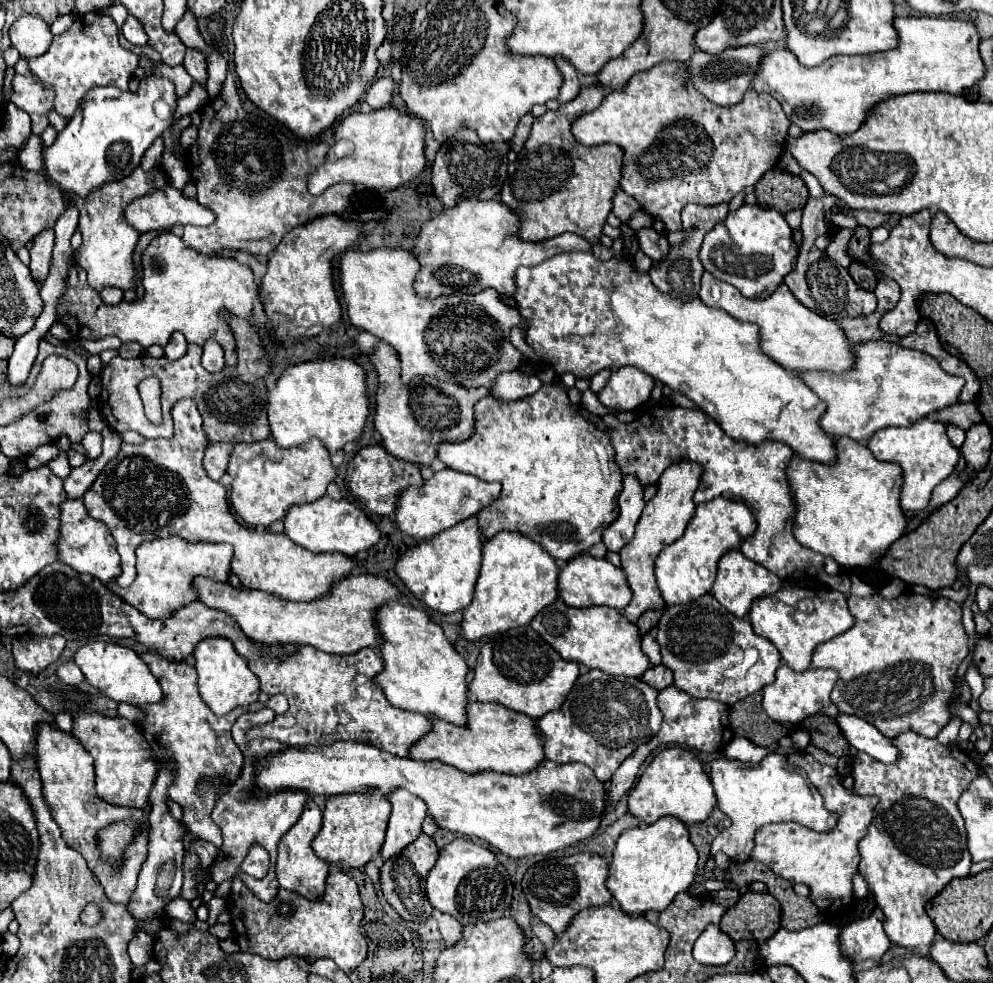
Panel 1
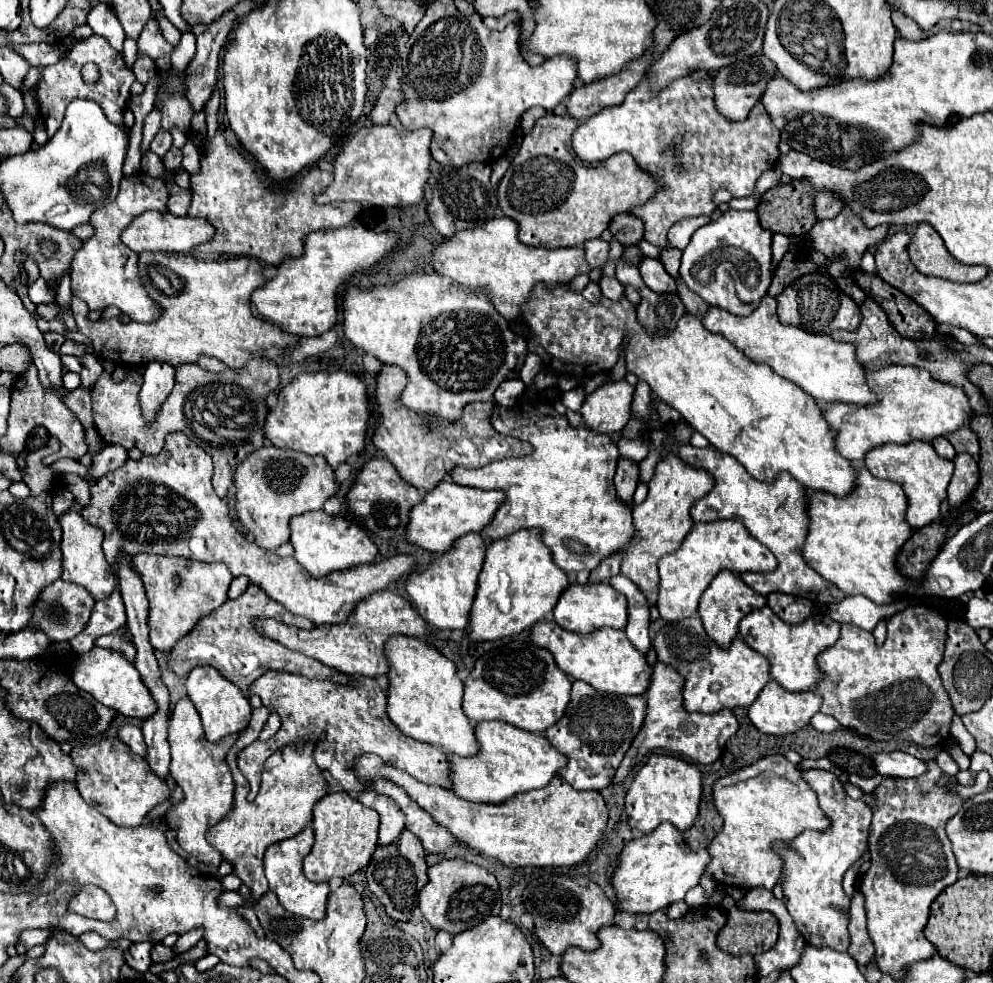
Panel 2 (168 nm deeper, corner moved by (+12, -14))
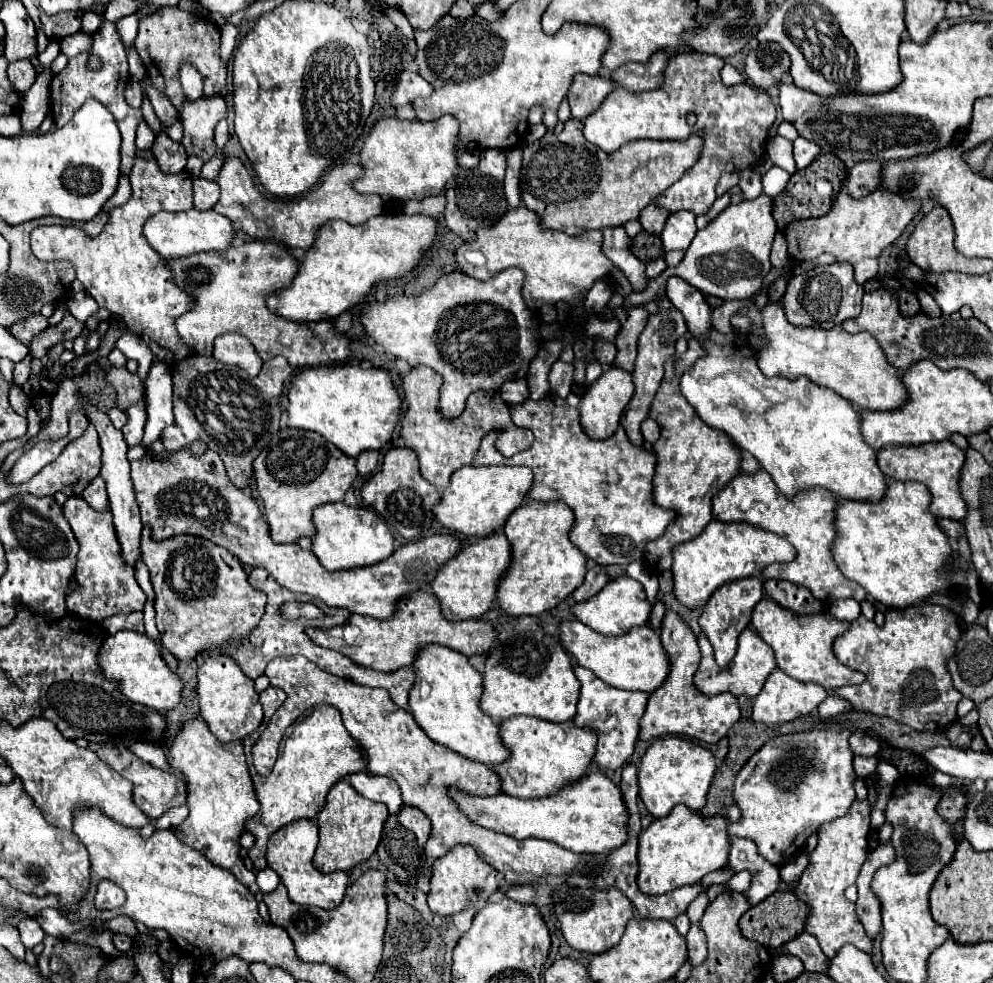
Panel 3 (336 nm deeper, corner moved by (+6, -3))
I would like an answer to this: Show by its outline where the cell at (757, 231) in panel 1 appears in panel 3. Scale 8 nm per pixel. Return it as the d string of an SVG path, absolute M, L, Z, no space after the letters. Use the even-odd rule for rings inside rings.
M760 195L752 201L728 205L714 221L696 233L684 259L678 267L666 269L668 275L678 275L694 285L704 295L720 297L722 301L754 297L764 277L770 273L770 247L776 235L776 221L772 217L772 197Z

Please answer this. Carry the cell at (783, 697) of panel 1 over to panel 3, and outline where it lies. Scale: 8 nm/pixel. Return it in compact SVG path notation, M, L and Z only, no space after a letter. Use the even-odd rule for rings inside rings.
M774 669L774 673L766 679L764 689L762 689L762 691L758 693L758 697L754 699L752 717L754 717L754 721L764 723L764 725L778 725L778 723L794 721L794 719L798 719L798 717L804 717L804 715L812 713L826 697L828 697L828 691L822 689L820 685L800 683L800 681L788 677L784 671Z

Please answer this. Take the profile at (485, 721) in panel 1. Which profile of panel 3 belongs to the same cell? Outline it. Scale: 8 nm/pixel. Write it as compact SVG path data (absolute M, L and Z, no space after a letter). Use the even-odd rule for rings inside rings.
M514 717L500 723L500 737L510 757L498 765L490 765L494 775L500 777L500 789L504 795L534 799L556 793L558 787L570 783L570 779L582 777L590 767L596 751L596 735L590 729L580 729L566 723L546 723L530 717Z

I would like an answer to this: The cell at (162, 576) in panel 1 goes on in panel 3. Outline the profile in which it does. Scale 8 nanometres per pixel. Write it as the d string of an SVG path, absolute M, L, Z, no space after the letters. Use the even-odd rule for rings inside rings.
M144 529L142 533L142 561L150 571L150 581L156 591L156 627L160 631L160 639L164 647L176 655L182 661L194 659L202 649L208 647L218 647L224 641L230 639L242 639L244 635L250 633L264 615L264 605L266 605L266 595L248 583L248 575L242 569L242 563L236 555L226 551L220 545L214 545L212 541L206 541L202 537L194 535L176 535L172 539L166 539L162 543L152 541L148 535L150 531ZM186 605L194 605L194 611L182 611Z

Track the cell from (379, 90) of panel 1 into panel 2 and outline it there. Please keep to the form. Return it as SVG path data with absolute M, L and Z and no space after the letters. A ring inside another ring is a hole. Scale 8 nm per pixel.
M382 90L374 110L372 110L372 122L374 124L388 124L390 116L394 114L396 106L404 102L404 96L400 90Z

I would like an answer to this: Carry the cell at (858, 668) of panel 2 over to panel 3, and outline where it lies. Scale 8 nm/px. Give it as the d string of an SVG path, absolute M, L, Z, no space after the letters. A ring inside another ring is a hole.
M934 603L908 607L904 611L888 611L886 623L882 627L860 615L850 623L850 629L846 633L836 637L834 653L844 665L864 673L866 681L860 685L838 687L832 693L846 699L854 711L870 711L880 717L890 717L916 731L944 731L956 721L956 705L962 699L962 695L952 685L950 673L946 671L946 659L954 655L960 633L962 625L958 621L958 615L954 615L948 607Z

